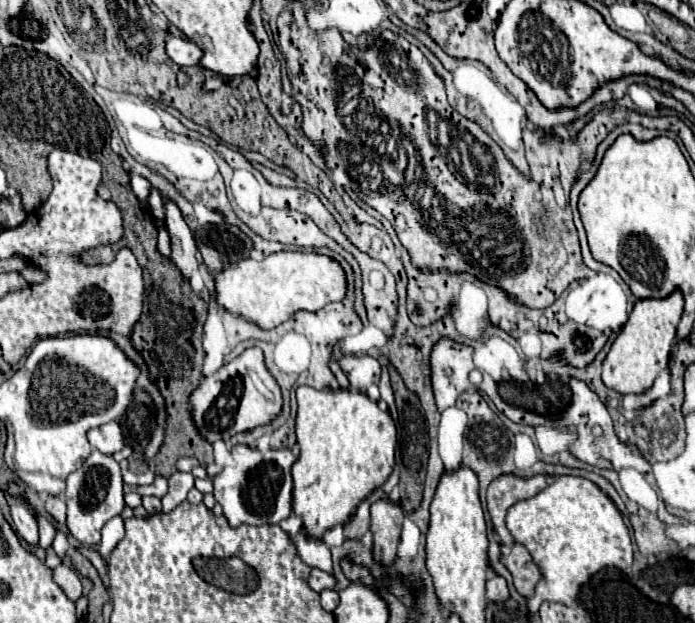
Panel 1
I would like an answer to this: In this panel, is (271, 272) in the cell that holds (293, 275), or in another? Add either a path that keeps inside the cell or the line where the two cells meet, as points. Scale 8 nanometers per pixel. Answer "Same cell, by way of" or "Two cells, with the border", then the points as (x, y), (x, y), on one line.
Same cell, by way of (284, 280)

